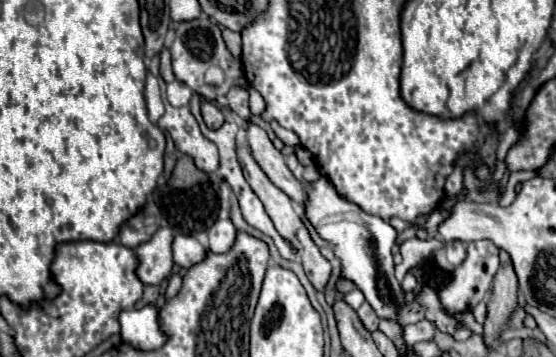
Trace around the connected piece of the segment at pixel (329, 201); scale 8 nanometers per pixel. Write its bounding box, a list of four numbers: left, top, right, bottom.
[305,177,425,333]

